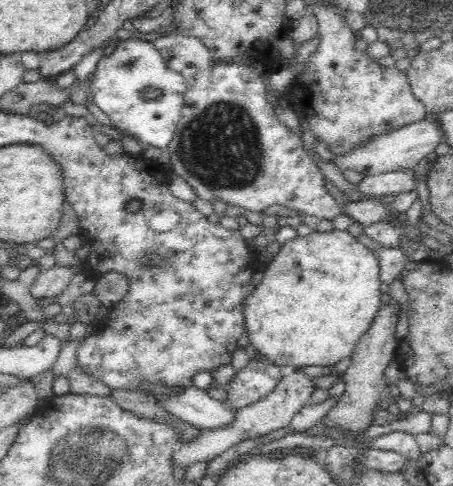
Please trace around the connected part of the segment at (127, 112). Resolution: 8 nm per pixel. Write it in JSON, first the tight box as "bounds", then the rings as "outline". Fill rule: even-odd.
{"bounds":[86,36,187,150],"outline":[[[123,36],[112,54],[103,55],[98,60],[86,97],[88,104],[96,105],[108,116],[110,126],[119,134],[134,137],[146,147],[164,150],[180,120],[186,89],[187,79],[165,63],[160,51],[150,41]],[[151,89],[158,90],[160,97],[147,99],[144,93]]]}

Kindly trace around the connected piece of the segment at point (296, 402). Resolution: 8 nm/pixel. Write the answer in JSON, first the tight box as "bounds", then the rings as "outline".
{"bounds":[170,372,316,470],"outline":[[[285,372],[282,380],[278,382],[278,386],[270,394],[250,406],[237,410],[235,416],[230,420],[230,424],[224,424],[218,428],[200,428],[199,434],[193,440],[181,443],[180,448],[173,450],[170,467],[172,470],[174,468],[186,469],[197,462],[209,461],[242,441],[267,435],[278,428],[287,427],[298,410],[304,404],[311,402],[310,394],[316,388],[308,374]]]}

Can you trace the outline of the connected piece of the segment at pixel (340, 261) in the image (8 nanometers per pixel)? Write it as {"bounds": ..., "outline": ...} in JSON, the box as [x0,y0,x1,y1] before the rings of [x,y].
{"bounds":[244,229,382,369],"outline":[[[346,229],[326,232],[313,231],[306,237],[286,241],[272,259],[265,263],[262,281],[244,300],[245,330],[252,349],[270,358],[282,369],[304,366],[332,367],[350,357],[356,342],[374,323],[382,300],[379,279],[379,258]]]}

